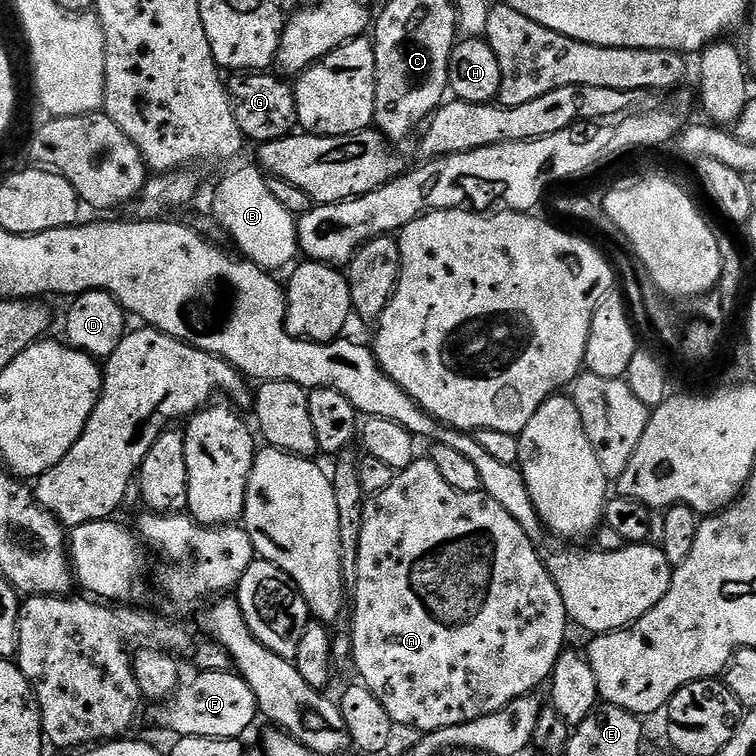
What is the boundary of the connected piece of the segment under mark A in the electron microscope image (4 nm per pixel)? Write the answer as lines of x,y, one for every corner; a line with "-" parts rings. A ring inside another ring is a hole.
431,458
416,459
409,468
393,475
390,486
386,486
386,490
382,490
377,496
367,497
362,518
362,538
358,546
358,574
354,591
356,591
356,613
353,614
352,625
350,625
352,633
351,663
356,664
356,672
361,676
357,677
362,681
364,687
372,691
374,698
378,698
378,702
382,702
382,706
386,706
386,714
390,714
393,724
414,726
422,734
442,730
446,726
462,726
462,722
474,722
474,718
486,718
488,714
502,710
502,706
514,702
514,698
533,695
537,690
540,690
536,688
542,687
543,684
545,687
546,682
551,681
552,671
556,669
558,658
566,650
564,639
568,636
568,628
570,629
568,611
562,602
562,594
558,590
558,586
552,580
552,575
548,573
548,567
544,565
541,549
530,542
526,530
522,530
522,526
518,526
518,522
514,522
514,518
510,518
508,511
502,510
502,506
498,506
498,502
494,502
494,498
490,498
484,491
459,492
454,490
454,486
450,486
450,482
446,482
446,478
442,478
442,474
438,474
438,466
434,466

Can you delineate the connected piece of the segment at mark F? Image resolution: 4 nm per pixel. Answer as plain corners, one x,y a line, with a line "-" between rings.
235,671
200,672
192,681
181,683
175,693
159,705
156,720
164,728
176,732
177,737
201,736
202,738
243,737
244,731
258,720
254,690

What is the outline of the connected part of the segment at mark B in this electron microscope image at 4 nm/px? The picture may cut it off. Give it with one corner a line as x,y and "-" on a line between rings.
244,166
224,177
216,188
212,208
219,224
253,264
274,272
276,268
282,268
288,263
291,265
295,261
294,256
299,251
297,219
274,198
268,180
259,167

